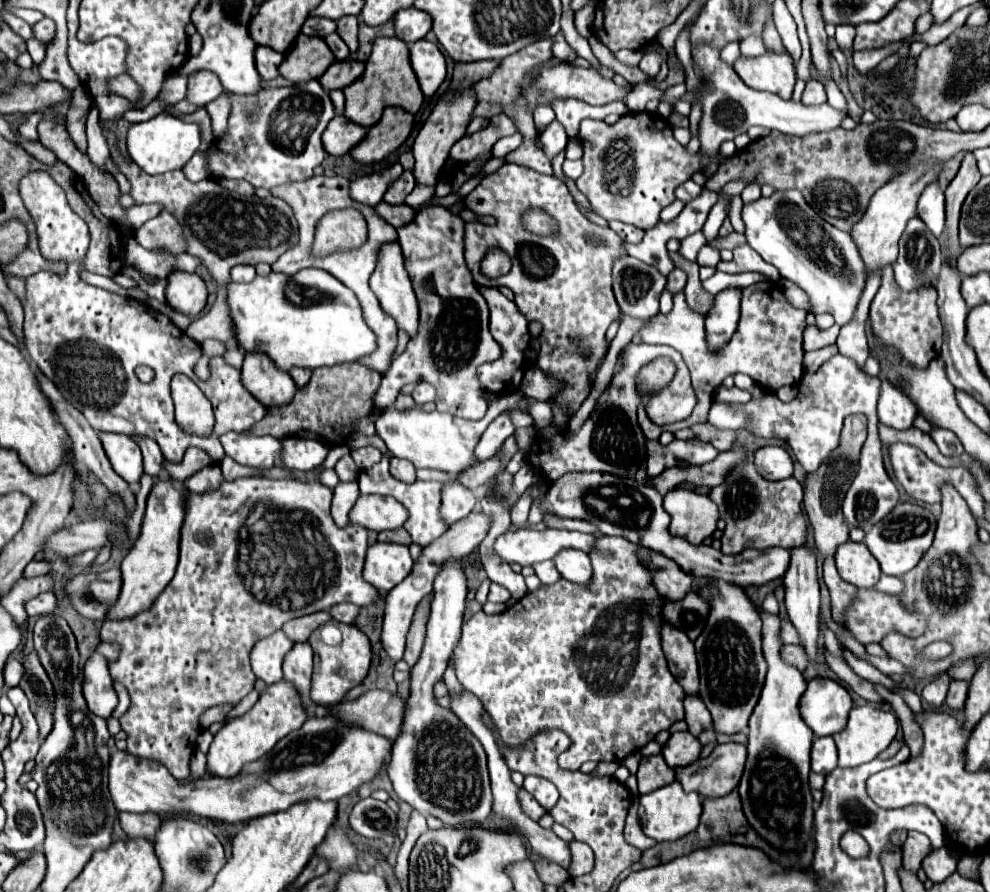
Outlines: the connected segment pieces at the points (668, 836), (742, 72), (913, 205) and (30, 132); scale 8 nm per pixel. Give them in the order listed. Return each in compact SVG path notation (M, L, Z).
M673 781L671 785L665 785L657 791L651 791L647 795L639 797L639 819L641 827L647 837L653 837L655 841L673 841L679 839L691 831L697 829L699 817L701 817L701 801L703 797L695 791L687 793L679 785L679 781Z
M765 51L759 57L743 57L733 63L737 75L745 85L775 93L783 99L791 99L793 85L797 81L793 59L787 51Z
M941 165L911 169L911 171L895 177L881 189L877 189L877 193L871 197L867 211L851 229L851 237L865 263L865 273L871 273L871 269L885 269L887 265L895 263L899 237L903 235L907 221L917 215L917 199L919 199L921 191L927 187L927 183L937 179L939 171L941 171Z
M32 113L28 116L26 122L19 126L18 130L21 136L26 140L37 141L37 125L43 119L43 115L39 113Z

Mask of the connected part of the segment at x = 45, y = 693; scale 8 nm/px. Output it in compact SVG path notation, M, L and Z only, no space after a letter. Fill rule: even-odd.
M35 651L25 655L21 659L21 665L25 667L25 673L23 673L19 687L25 691L25 695L31 703L31 711L39 723L41 739L45 739L53 727L53 703L55 703L53 685L47 677L43 665L39 663L39 657Z

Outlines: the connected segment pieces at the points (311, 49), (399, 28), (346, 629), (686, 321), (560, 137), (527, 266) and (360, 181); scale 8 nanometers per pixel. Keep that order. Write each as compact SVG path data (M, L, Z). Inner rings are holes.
M299 33L293 47L285 53L279 71L291 83L301 83L319 79L333 61L335 57L331 57L331 49L327 49L327 43L323 39Z
M415 7L401 9L395 15L395 31L397 37L405 43L415 43L419 39L425 39L425 35L431 31L431 17L425 11L419 11Z
M335 623L335 625L343 633L343 641L339 645L333 645L333 647L325 645L321 641L319 629L313 631L313 635L309 637L309 645L315 651L311 699L325 707L335 707L335 705L343 703L347 691L351 691L355 685L363 683L363 679L369 671L369 663L371 663L371 645L367 641L367 637L363 633L359 633L359 629L355 625L345 625L345 623Z
M755 283L747 289L743 289L741 297L741 319L739 327L731 339L731 343L719 353L711 355L707 349L705 341L705 329L703 329L703 317L687 307L684 292L681 291L675 295L675 307L671 313L655 315L651 321L645 321L645 325L639 329L637 337L641 343L651 343L651 345L671 345L677 349L685 363L689 365L691 371L691 381L693 389L697 395L697 407L693 409L691 417L675 423L675 425L655 425L645 413L639 413L639 425L645 433L647 439L655 439L655 429L657 433L663 433L665 429L675 431L683 427L691 427L695 423L705 423L707 421L707 411L713 401L713 391L723 383L727 375L735 373L745 373L749 375L757 385L777 391L779 387L785 385L797 385L803 377L803 331L807 327L805 323L805 309L797 309L791 303L769 303L769 285L763 287L761 283Z
M553 121L553 123L539 135L539 139L541 139L543 153L547 155L547 159L555 159L555 157L565 149L565 145L567 145L565 131L563 131L563 127L561 127L557 121Z
M505 163L501 169L487 175L465 197L465 205L477 215L493 215L497 221L495 225L465 223L465 261L473 273L473 281L479 287L509 287L527 321L539 321L543 325L541 337L531 341L531 347L539 353L537 365L543 371L565 379L569 387L573 387L567 389L567 393L561 393L555 401L569 403L573 411L577 411L589 395L587 385L597 363L607 353L609 345L605 331L621 313L611 289L613 259L625 255L621 237L609 227L599 227L585 219L563 181L515 163ZM533 207L555 217L561 227L559 237L537 237L523 227L521 215ZM587 235L597 235L607 245L589 245ZM491 247L503 249L513 259L513 269L505 277L489 279L479 271L479 263Z
M397 162L393 163L389 169L385 169L383 173L371 173L371 175L357 177L349 185L349 197L357 203L375 207L383 199L383 193L387 191L389 183L395 177L399 177L403 171L401 163Z

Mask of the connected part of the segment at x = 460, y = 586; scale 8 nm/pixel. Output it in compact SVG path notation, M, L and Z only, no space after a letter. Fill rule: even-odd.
M465 559L447 561L439 575L435 577L435 597L431 603L431 615L427 621L427 637L421 651L421 659L411 669L411 695L407 701L407 711L403 719L403 731L395 739L395 745L391 749L391 763L387 765L389 779L393 783L395 793L401 801L409 803L413 809L417 809L423 815L433 815L441 819L441 823L449 829L455 829L457 825L465 827L479 827L479 823L485 823L485 819L491 813L491 785L487 775L487 757L481 747L481 743L467 733L467 729L459 723L459 719L449 711L435 703L433 697L433 685L441 681L443 671L447 667L447 661L461 637L461 621L463 611L467 605L467 575L465 575Z

